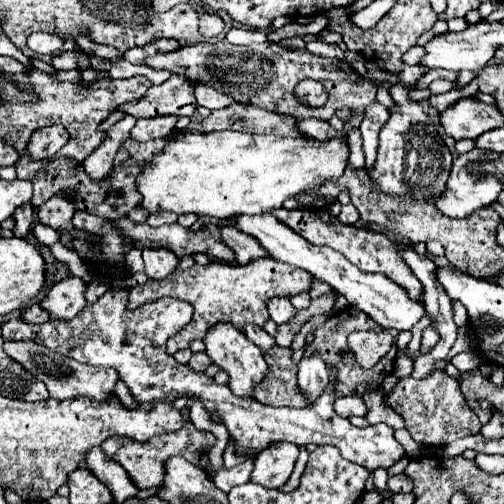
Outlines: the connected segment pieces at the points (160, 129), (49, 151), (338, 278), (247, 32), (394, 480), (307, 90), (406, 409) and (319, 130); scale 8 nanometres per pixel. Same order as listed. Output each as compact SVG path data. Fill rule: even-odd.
M149 117L149 119L139 119L137 125L131 129L131 137L135 141L151 141L159 137L171 135L175 129L177 117Z
M51 125L33 132L27 145L29 157L55 157L57 151L69 141L69 133L63 125Z
M271 213L231 217L231 221L243 233L253 235L267 249L267 253L273 259L285 261L285 263L299 267L299 269L305 269L315 279L329 283L333 289L337 289L349 301L349 305L367 313L383 329L397 329L397 331L405 329L405 331L409 331L425 315L423 305L419 301L411 301L411 297L405 293L405 289L399 287L397 283L393 283L389 277L385 277L381 273L361 273L345 257L341 257L341 253L337 253L329 247L309 245L309 241L305 241L301 235L293 233L293 229L289 229L283 221L277 221L277 217L273 217Z
M231 29L227 33L227 41L233 45L263 43L263 41L267 41L267 35L263 31L255 31L255 29Z
M393 475L387 479L387 487L391 493L411 493L413 481L407 475Z
M301 81L299 83L299 99L309 103L311 107L319 107L327 101L327 91L317 81Z
M433 371L431 377L399 379L395 389L385 397L385 403L403 415L407 431L417 443L423 445L447 445L457 437L475 435L481 429L479 417L467 405L457 379L449 377L445 371Z
M299 119L297 129L301 133L307 133L307 135L317 137L317 139L331 139L331 137L347 139L347 135L343 131L333 131L331 125L327 121L321 121L321 119Z

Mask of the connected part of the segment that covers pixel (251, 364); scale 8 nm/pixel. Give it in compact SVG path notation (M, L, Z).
M217 323L215 327L211 327L205 337L205 347L207 347L205 353L211 357L211 361L229 375L229 389L237 397L253 397L255 385L265 381L265 377L269 373L261 349L257 349L257 345L251 345L251 341L247 341L245 333L233 329L231 323Z

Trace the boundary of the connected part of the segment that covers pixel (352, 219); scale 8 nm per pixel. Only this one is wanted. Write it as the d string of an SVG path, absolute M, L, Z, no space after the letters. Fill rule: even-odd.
M353 203L343 205L343 207L341 207L341 213L337 215L337 219L339 219L341 223L353 225L353 223L357 223L357 221L359 221L359 211L355 209L355 205L353 205Z

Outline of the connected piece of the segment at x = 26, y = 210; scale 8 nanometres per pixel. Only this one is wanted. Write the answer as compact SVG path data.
M27 203L27 205L19 207L17 213L13 215L13 219L17 221L13 235L15 237L27 237L31 233L31 227L33 227L33 205Z

